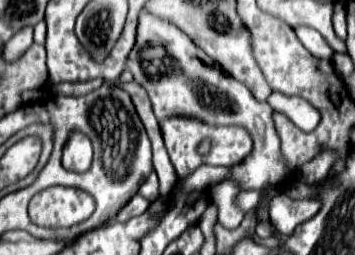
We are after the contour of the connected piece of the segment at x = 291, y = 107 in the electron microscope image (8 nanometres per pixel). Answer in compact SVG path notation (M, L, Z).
M276 92L268 98L268 104L272 108L280 110L282 114L286 114L304 132L312 132L320 122L320 112L310 102L306 102L302 98L286 96L286 94Z

